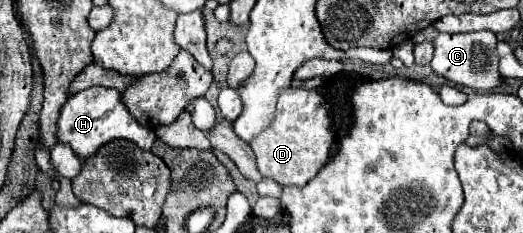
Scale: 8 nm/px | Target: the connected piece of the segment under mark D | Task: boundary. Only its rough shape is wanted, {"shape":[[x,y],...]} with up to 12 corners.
{"shape":[[316,89],[280,93],[254,137],[258,171],[306,185],[330,155],[332,129]]}

